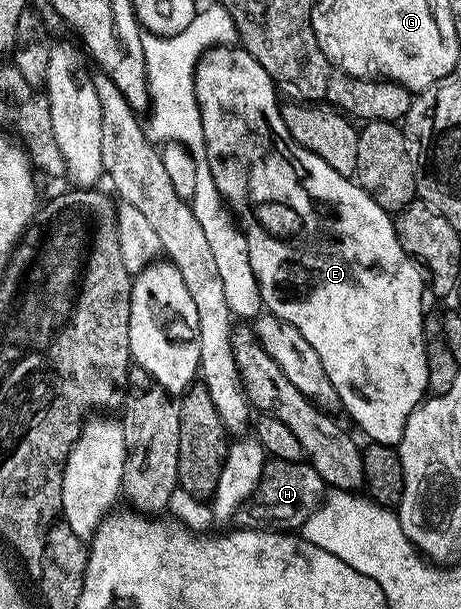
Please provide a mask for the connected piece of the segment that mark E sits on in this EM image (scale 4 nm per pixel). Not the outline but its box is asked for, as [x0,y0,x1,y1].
[194,46,428,445]

